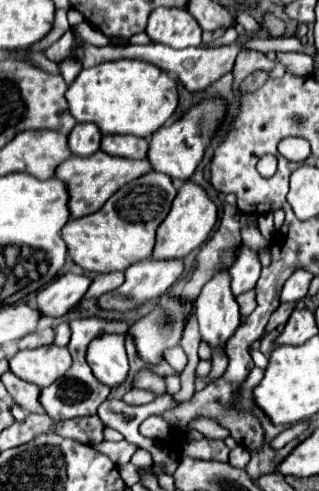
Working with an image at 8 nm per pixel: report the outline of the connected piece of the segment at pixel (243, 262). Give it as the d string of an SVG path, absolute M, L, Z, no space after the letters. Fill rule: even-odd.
M241 245L239 249L239 259L235 261L235 265L229 269L231 275L231 291L233 295L241 295L245 291L251 291L259 279L261 273L261 263L255 257L253 251L249 251L245 245Z

